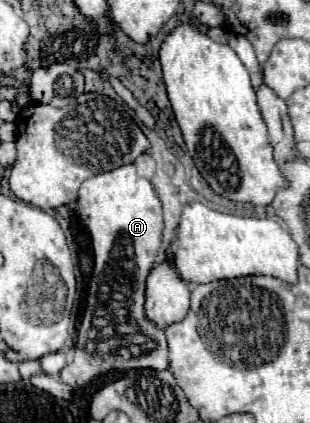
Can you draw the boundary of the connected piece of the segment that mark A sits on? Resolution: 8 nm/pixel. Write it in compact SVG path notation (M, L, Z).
M123 165L83 181L77 209L83 225L91 233L95 261L77 339L81 339L81 343L85 341L85 347L89 345L87 349L91 349L91 343L93 349L107 347L105 361L101 361L101 353L97 353L97 361L95 355L89 353L89 361L93 361L93 379L109 371L167 369L169 351L165 333L159 325L147 321L143 311L145 281L159 255L163 233L161 201L153 185L137 175L135 165Z

